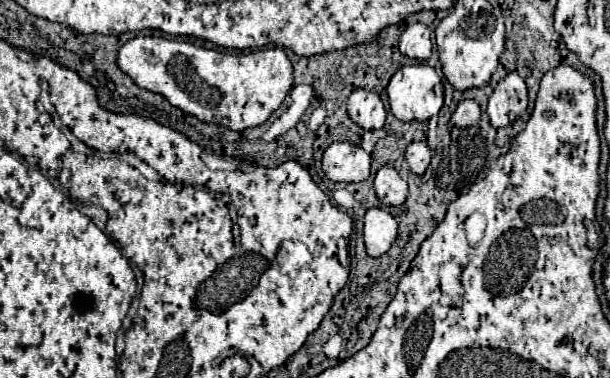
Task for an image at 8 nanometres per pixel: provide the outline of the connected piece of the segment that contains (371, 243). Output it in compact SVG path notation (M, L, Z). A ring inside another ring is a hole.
M371 207L365 215L365 227L363 227L367 253L371 257L383 255L397 239L397 227L399 225L389 211L381 207Z

